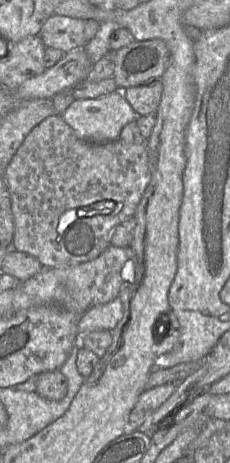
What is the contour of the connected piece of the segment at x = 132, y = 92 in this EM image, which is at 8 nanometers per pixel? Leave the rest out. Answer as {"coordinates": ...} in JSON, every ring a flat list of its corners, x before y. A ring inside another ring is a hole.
{"coordinates":[[161,79,154,80,148,84,130,87,121,90,122,95,132,106,138,115,155,115,158,110,163,92]]}

